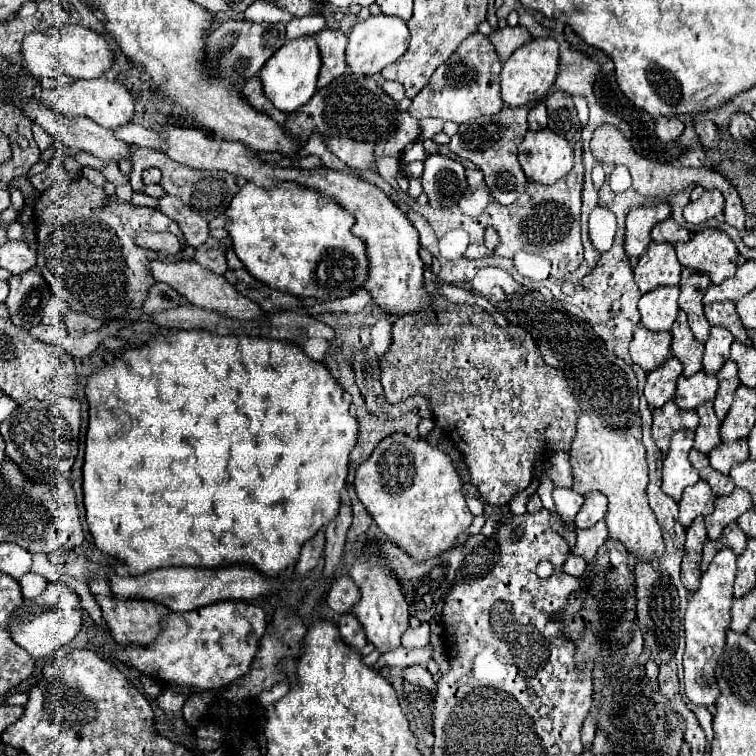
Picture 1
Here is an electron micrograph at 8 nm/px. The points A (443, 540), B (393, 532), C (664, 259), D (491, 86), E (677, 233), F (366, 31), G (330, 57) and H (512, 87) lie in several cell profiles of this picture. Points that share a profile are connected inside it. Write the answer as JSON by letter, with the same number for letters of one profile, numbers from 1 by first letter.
{"A":1,"B":1,"C":2,"D":3,"E":4,"F":5,"G":6,"H":7}

